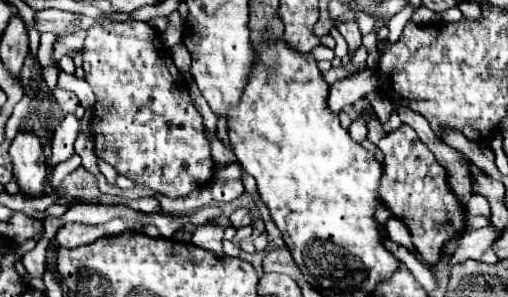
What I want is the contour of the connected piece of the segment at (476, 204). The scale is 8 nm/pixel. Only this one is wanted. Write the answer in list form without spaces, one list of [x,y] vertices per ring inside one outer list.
[[[473,194],[467,202],[466,206],[466,214],[474,216],[483,215],[488,216],[488,218],[491,217],[489,203],[483,196],[479,194]]]

